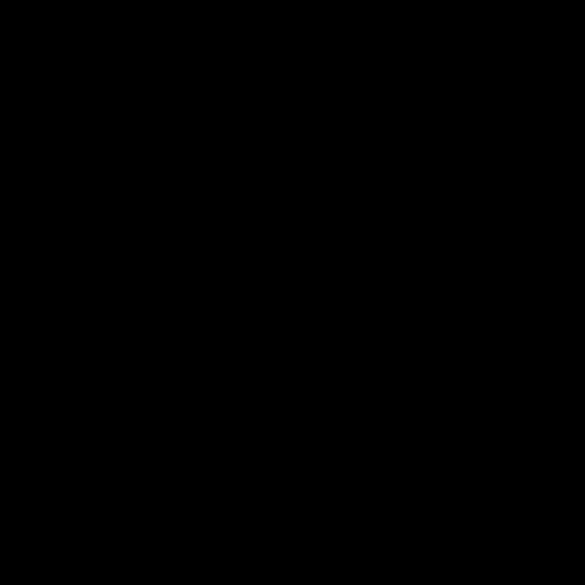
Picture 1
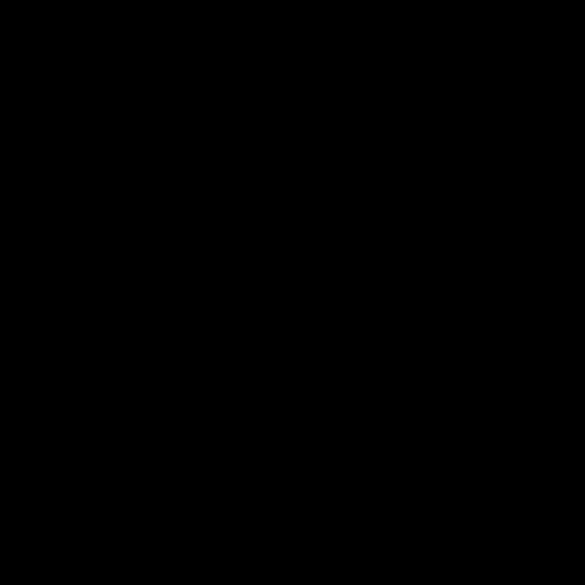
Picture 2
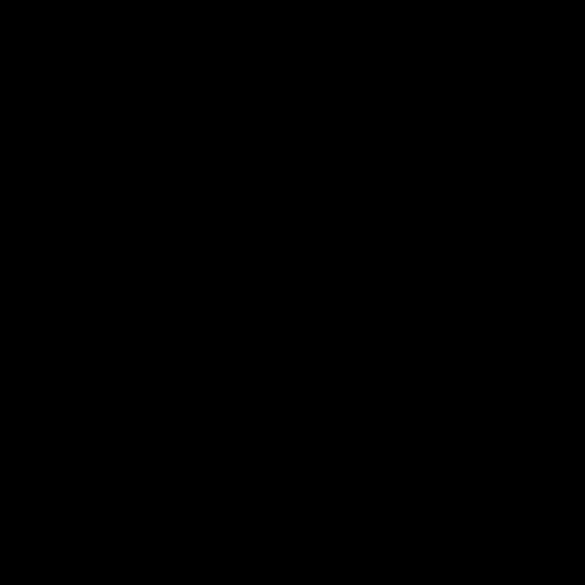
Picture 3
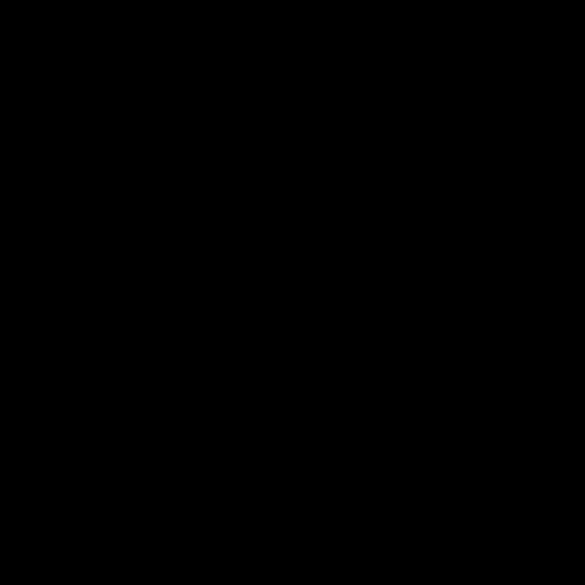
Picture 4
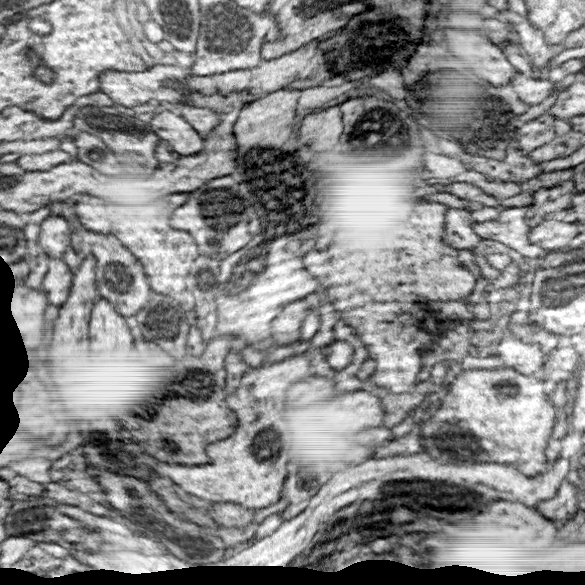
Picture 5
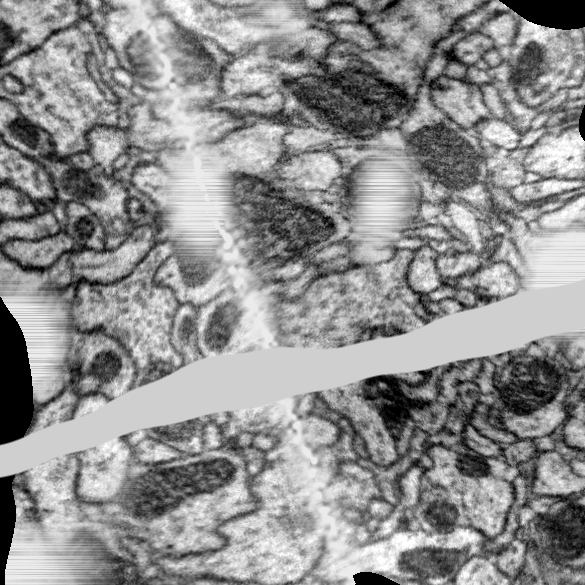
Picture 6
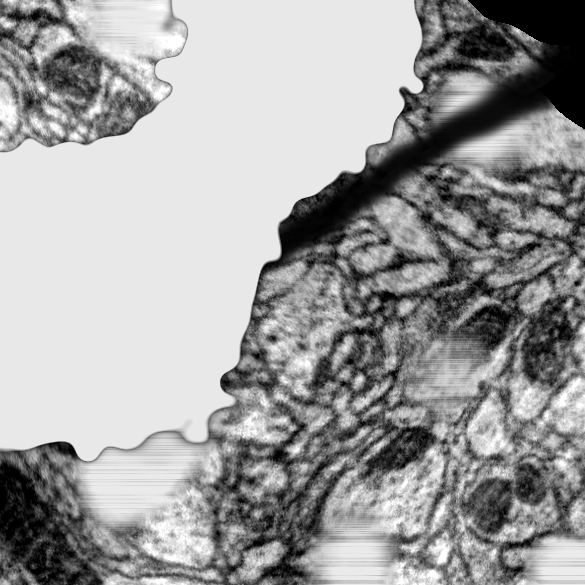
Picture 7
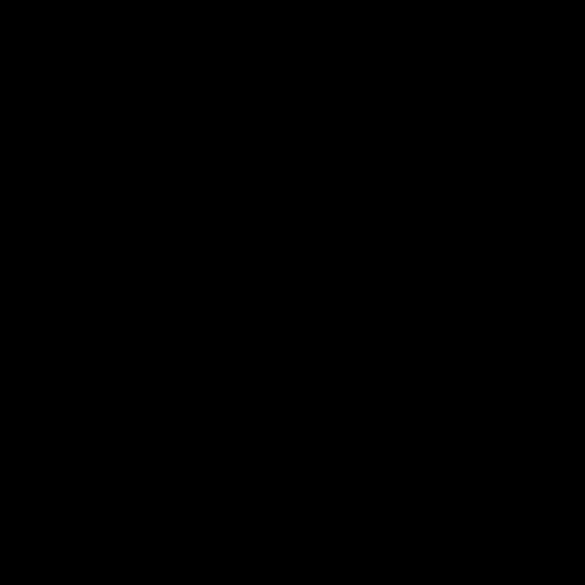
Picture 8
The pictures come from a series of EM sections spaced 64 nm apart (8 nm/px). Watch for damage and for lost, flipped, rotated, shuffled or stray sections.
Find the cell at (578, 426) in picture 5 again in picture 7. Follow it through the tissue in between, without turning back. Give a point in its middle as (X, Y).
(486, 428)

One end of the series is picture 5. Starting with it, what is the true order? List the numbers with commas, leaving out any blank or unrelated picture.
5, 6, 7

